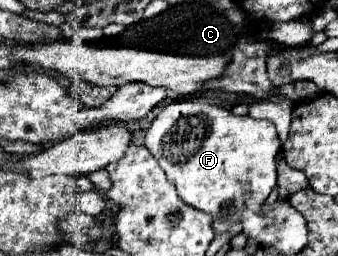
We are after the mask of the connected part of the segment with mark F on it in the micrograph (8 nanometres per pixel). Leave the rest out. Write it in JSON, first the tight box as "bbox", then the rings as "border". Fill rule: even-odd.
{"bbox":[144,102,280,234],"border":[[[174,102],[174,104],[170,104],[170,106],[166,106],[166,108],[160,110],[158,118],[152,122],[152,126],[150,126],[148,132],[146,132],[144,146],[146,146],[146,148],[152,152],[152,156],[158,160],[160,168],[166,170],[166,176],[176,184],[178,196],[180,196],[188,206],[192,206],[192,208],[196,208],[196,210],[202,210],[202,212],[206,212],[206,214],[212,216],[212,228],[214,228],[216,234],[230,232],[232,226],[234,226],[234,222],[240,220],[244,208],[252,208],[254,212],[260,212],[260,210],[262,210],[262,204],[266,202],[266,198],[268,198],[270,192],[276,188],[276,154],[278,154],[278,150],[280,150],[280,140],[278,140],[278,134],[276,134],[274,124],[272,124],[270,120],[254,120],[254,118],[250,118],[250,116],[234,116],[230,110],[216,108],[216,106],[206,106],[206,108],[198,110],[198,114],[192,114],[192,116],[182,116],[182,114],[178,114],[178,118],[176,118],[176,102]]]}

